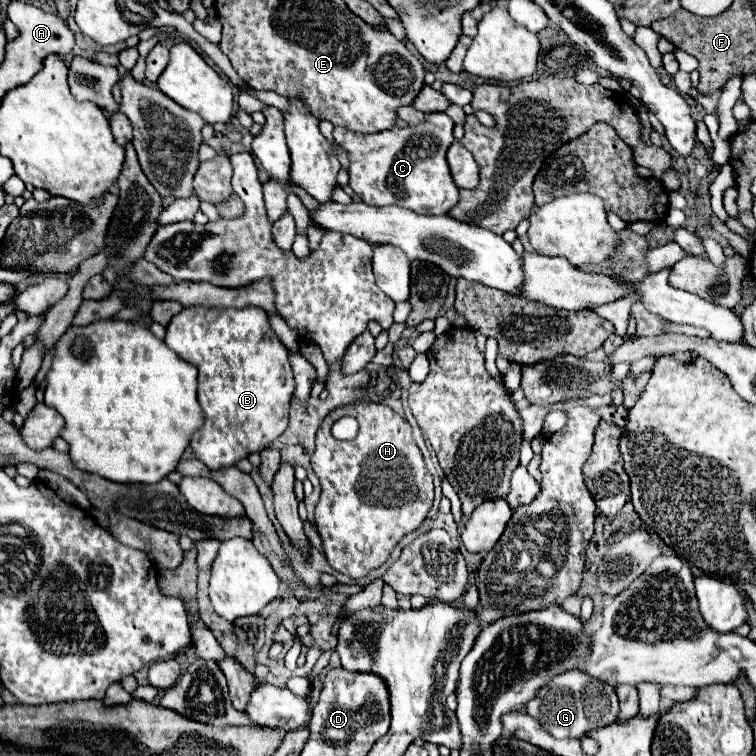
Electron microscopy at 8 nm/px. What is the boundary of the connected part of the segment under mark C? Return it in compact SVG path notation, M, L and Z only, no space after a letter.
M435 112L429 114L427 120L419 126L391 128L387 132L377 132L377 134L357 134L345 128L335 128L333 136L349 154L351 160L349 186L365 204L373 204L373 206L397 204L419 214L447 214L459 202L459 188L455 186L445 160L445 152L453 142L453 126L455 126L453 120L445 112L443 114Z

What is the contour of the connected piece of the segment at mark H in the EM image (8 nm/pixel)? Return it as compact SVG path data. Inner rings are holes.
M363 400L335 408L317 430L317 450L311 458L311 466L323 488L321 500L315 508L315 526L323 540L323 552L335 570L351 578L363 578L379 568L397 542L421 526L433 502L433 478L411 436L411 424L383 402ZM343 416L355 416L359 422L359 434L349 442L331 436L333 422Z

